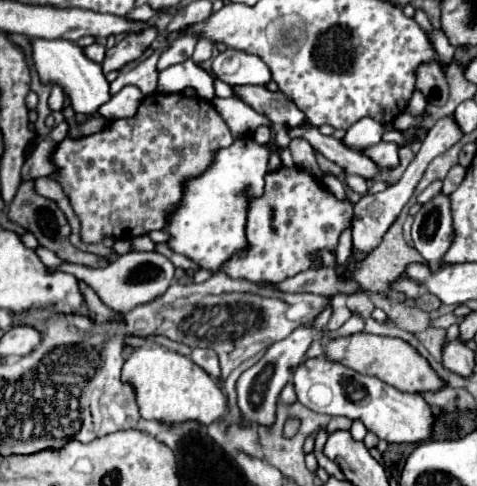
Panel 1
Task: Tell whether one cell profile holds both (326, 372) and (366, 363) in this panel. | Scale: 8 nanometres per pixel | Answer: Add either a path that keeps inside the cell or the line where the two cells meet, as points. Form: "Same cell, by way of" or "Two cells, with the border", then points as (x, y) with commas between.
Two cells, with the border (323, 356), (329, 359), (329, 361), (341, 363), (341, 365), (358, 371), (360, 374), (379, 378), (387, 383), (387, 385), (392, 385), (397, 389)

